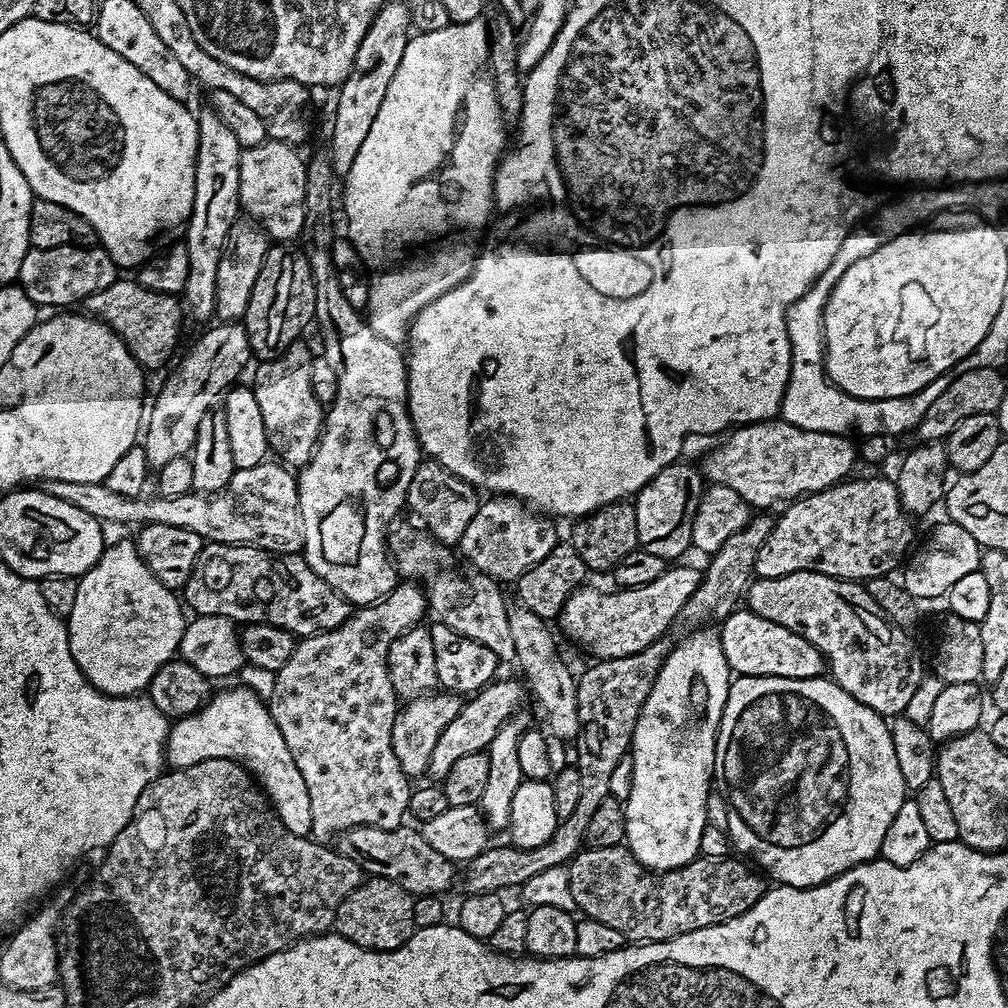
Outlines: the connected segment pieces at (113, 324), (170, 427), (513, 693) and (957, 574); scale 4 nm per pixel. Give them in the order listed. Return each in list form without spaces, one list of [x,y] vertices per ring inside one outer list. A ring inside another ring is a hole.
[[[118,278],[106,286],[106,290],[98,290],[86,297],[82,308],[87,315],[96,317],[107,328],[114,330],[114,334],[122,338],[132,357],[145,370],[162,367],[175,354],[180,344],[180,335],[184,332],[186,308],[181,297],[146,290],[146,286],[142,286],[136,278]]]
[[[216,322],[193,344],[177,366],[176,372],[168,376],[168,381],[160,388],[156,401],[151,401],[146,416],[146,431],[142,436],[142,447],[149,465],[153,469],[174,462],[174,458],[188,456],[198,434],[198,422],[202,414],[217,407],[218,401],[228,389],[237,383],[240,371],[253,359],[248,335],[240,322]]]
[[[500,678],[487,684],[471,698],[465,699],[458,714],[450,718],[450,722],[442,730],[442,735],[438,737],[434,751],[430,754],[427,775],[433,781],[443,782],[446,774],[450,774],[450,766],[454,766],[454,762],[459,762],[465,754],[488,749],[490,742],[494,742],[494,734],[498,734],[502,725],[521,711],[520,703],[524,700],[524,694],[526,696],[526,688],[520,680],[518,682]]]
[[[951,522],[943,523],[929,534],[928,541],[920,549],[917,547],[907,557],[902,568],[904,589],[918,602],[936,600],[939,596],[940,599],[947,597],[954,582],[960,581],[966,574],[974,574],[980,570],[982,549],[979,542],[967,530],[962,530],[962,526]]]

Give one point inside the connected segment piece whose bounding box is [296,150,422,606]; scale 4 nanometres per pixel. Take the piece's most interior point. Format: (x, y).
(357, 481)

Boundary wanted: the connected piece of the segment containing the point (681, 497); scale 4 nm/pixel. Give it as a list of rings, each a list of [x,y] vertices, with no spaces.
[[[677,462],[658,470],[646,486],[635,493],[634,503],[638,518],[638,545],[643,551],[658,554],[665,562],[676,562],[684,551],[692,548],[692,527],[698,502],[706,481],[703,471],[692,464]]]

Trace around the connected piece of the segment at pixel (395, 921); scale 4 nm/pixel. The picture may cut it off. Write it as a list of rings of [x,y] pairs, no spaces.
[[[381,876],[365,879],[346,898],[336,911],[335,931],[342,938],[375,952],[389,952],[402,946],[416,931],[414,922],[414,897],[402,890],[398,882],[390,882]]]

